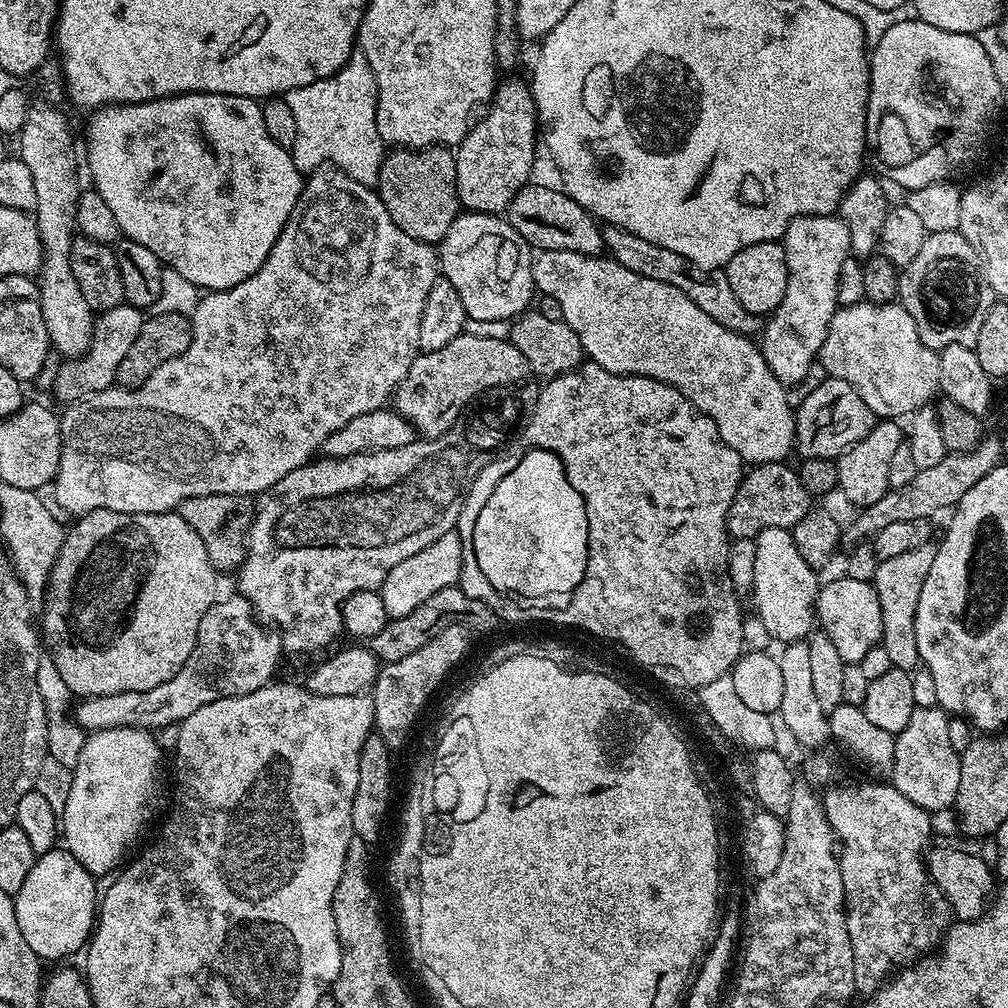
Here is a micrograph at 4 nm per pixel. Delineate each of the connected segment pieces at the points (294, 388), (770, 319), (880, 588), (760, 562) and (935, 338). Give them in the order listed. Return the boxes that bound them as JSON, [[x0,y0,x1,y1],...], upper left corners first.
[[54,166,440,518],[758,215,850,386],[870,542,936,673],[750,528,818,642],[899,230,998,350]]

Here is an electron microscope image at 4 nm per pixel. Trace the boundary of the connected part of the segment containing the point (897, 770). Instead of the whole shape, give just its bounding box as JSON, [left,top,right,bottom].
[890,707,960,813]

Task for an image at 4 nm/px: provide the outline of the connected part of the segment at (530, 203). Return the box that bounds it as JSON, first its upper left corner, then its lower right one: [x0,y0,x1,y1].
[506,182,605,256]

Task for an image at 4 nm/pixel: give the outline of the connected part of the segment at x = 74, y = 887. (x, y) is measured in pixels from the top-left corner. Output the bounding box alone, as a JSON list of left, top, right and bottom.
[14,847,98,961]

